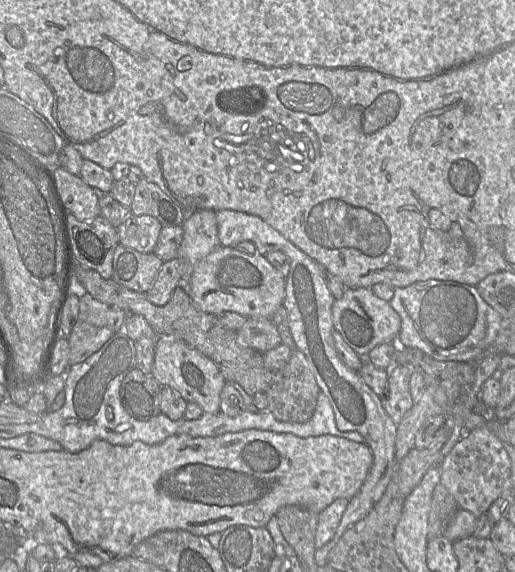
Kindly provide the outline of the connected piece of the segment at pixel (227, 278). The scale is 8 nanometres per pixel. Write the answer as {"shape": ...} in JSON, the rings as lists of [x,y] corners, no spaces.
{"shape":[[[220,245],[200,259],[185,283],[186,290],[197,309],[219,315],[237,312],[245,317],[271,319],[285,299],[285,277],[257,250],[248,254],[236,246]]]}

